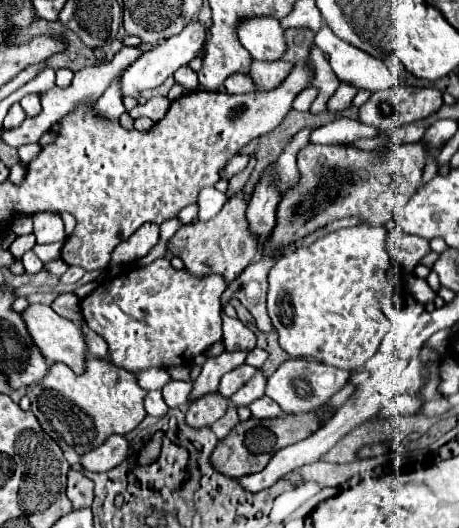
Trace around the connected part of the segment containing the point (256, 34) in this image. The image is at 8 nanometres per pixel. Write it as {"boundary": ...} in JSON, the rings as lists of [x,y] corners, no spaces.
{"boundary":[[[249,16],[247,20],[239,20],[237,36],[255,60],[279,60],[285,52],[283,28],[277,18]]]}

